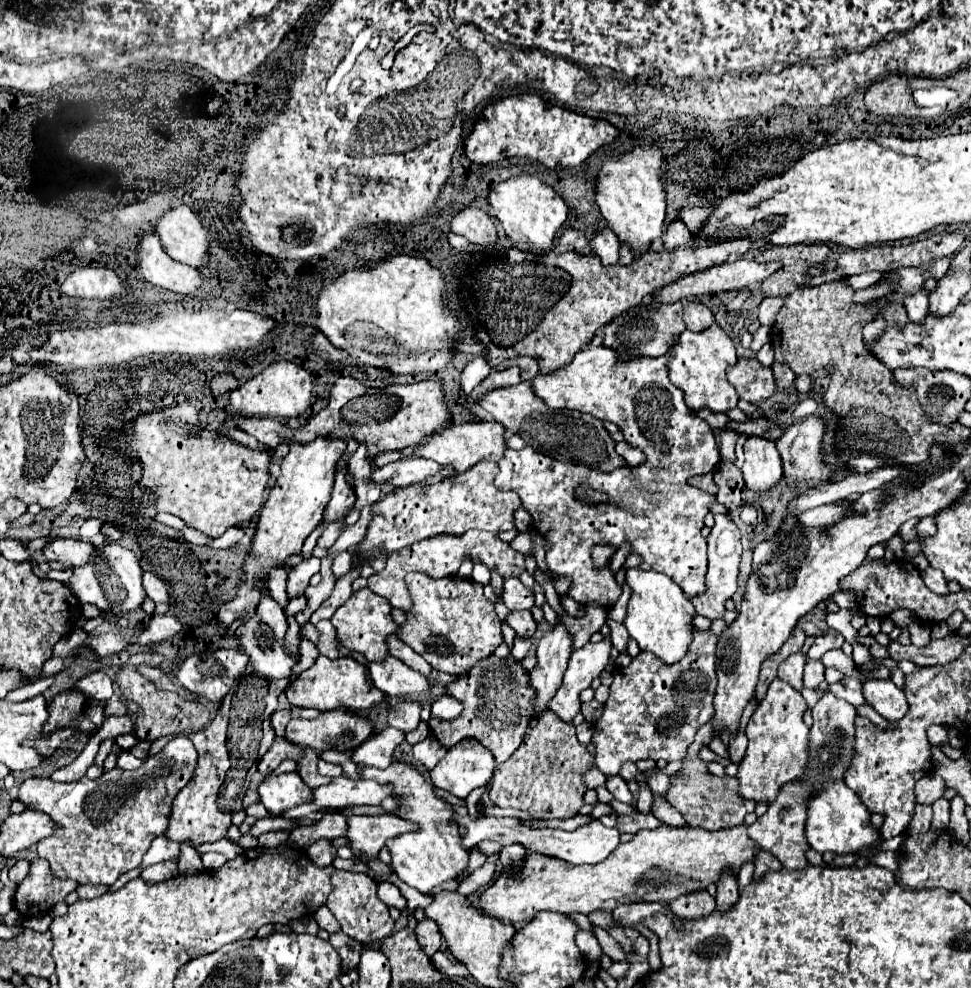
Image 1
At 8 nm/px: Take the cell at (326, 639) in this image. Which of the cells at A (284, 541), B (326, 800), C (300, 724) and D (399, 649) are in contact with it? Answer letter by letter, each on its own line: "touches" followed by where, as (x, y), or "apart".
A: apart
B: apart
C: apart
D: apart

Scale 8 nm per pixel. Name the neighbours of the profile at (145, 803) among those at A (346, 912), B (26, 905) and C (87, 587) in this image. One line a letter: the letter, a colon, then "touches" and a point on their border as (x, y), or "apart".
A: apart
B: touches (54, 874)
C: apart

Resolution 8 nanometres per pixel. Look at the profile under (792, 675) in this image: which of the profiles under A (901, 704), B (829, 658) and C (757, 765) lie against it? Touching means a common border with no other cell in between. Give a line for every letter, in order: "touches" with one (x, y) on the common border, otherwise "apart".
A: apart
B: apart
C: touches (789, 684)

